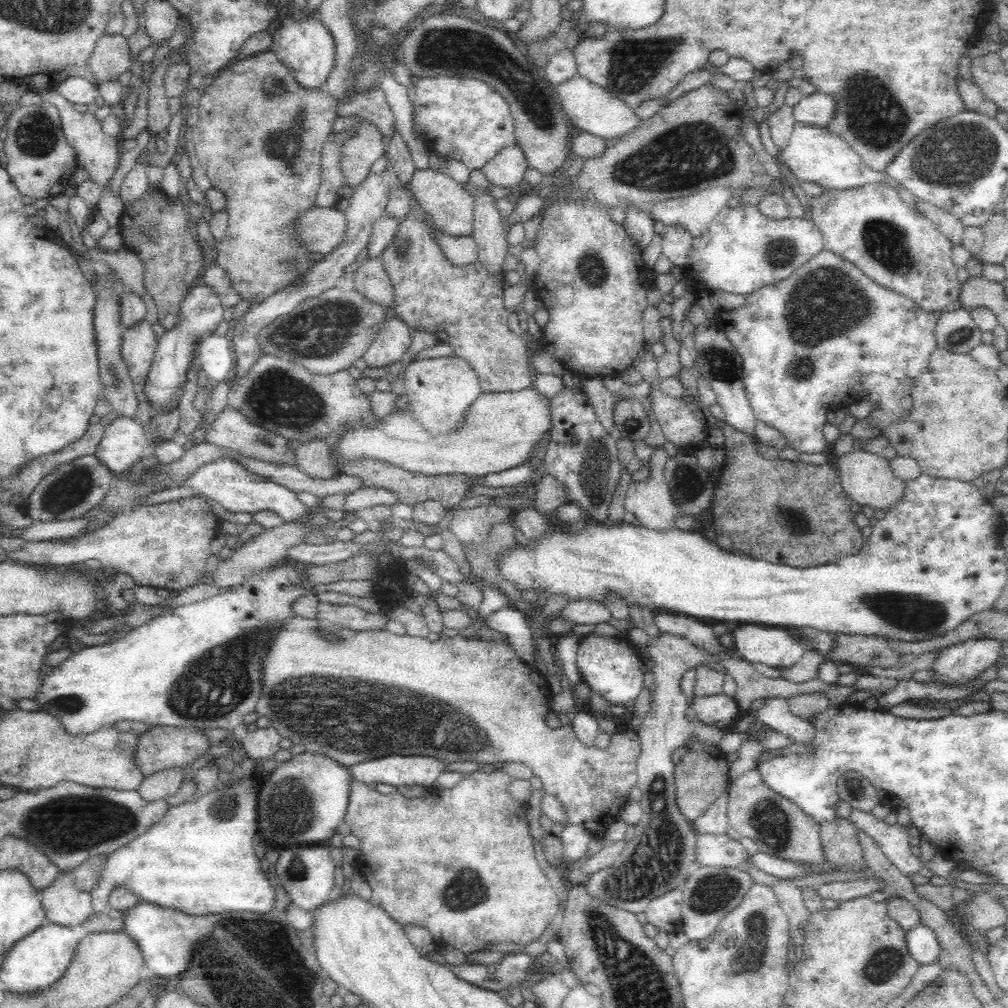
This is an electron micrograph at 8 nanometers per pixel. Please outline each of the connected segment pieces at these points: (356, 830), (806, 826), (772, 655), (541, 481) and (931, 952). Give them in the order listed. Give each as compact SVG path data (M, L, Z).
M348 772L347 780L347 807L343 822L350 826L351 834L356 836L357 846L361 855L358 860L357 869L360 874L364 874L366 882L371 888L371 898L369 902L380 909L386 916L390 917L398 924L415 924L427 928L435 944L438 946L454 946L466 955L472 952L480 952L506 944L506 942L516 942L519 945L526 945L540 938L540 935L550 921L555 916L560 907L560 896L552 888L550 880L544 875L542 869L536 861L533 851L533 838L529 833L528 823L525 818L524 805L516 805L507 797L505 784L510 780L501 772L472 772L462 774L460 780L450 788L441 789L430 785L426 788L424 796L406 796L402 792L378 792L374 785L360 781Z
M758 766L731 782L728 802L729 824L738 836L752 839L759 851L798 861L823 858L820 846L820 822L804 812L791 798L768 785Z
M744 626L734 628L736 654L752 664L767 664L777 669L792 666L805 653L801 640L780 628Z
M542 472L535 479L535 484L535 508L542 512L542 514L552 517L559 506L570 502L570 497L568 496L564 483L558 481L550 473Z
M920 920L916 926L908 929L906 942L910 953L921 965L939 962L942 947L940 947L938 935L928 924Z

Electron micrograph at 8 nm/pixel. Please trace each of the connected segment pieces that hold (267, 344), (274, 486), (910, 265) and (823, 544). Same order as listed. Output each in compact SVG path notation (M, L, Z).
M332 287L320 296L304 300L292 312L270 321L257 332L255 339L260 347L260 353L300 364L312 374L326 376L350 368L352 363L361 358L364 350L368 348L367 344L373 336L376 324L388 316L390 316L388 309L372 304L356 291L345 292Z
M224 456L213 458L211 461L205 462L196 472L194 476L188 478L186 482L198 492L218 501L226 509L232 512L256 512L259 510L267 510L275 512L284 522L297 524L301 526L307 533L320 534L324 538L324 542L334 542L334 521L326 516L323 511L316 511L315 508L306 506L296 491L284 486L280 483L272 482L265 476L254 474L252 471L246 470L241 464Z
M875 182L868 183L856 188L848 190L836 190L836 189L823 189L820 194L812 196L812 205L811 209L807 211L808 220L814 225L818 232L821 234L823 240L823 248L837 254L845 260L857 266L868 278L871 278L876 284L887 288L888 290L893 290L898 294L903 294L905 297L908 297L910 300L913 300L920 308L924 310L934 312L935 310L940 310L946 308L949 302L952 302L959 298L961 292L961 284L957 280L957 272L954 268L951 256L953 251L953 246L949 244L948 239L936 228L928 218L924 216L917 215L914 210L903 202L900 197L900 192L889 185L888 183Z
M681 368L680 381L684 388L682 401L691 410L692 416L707 428L717 428L725 438L725 462L713 488L711 514L716 527L716 541L722 547L735 547L746 551L754 558L762 558L774 563L805 568L824 564L828 560L838 560L843 556L856 554L863 546L862 528L854 522L852 497L843 489L833 463L813 464L784 458L764 458L754 447L754 438L748 433L716 419L709 407L704 406L698 396L698 377L690 369Z

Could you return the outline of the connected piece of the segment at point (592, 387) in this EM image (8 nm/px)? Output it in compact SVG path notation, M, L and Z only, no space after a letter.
M581 377L581 385L584 392L588 393L590 397L590 403L594 405L596 409L596 415L600 422L606 427L612 434L617 435L615 428L614 416L616 414L616 406L624 400L634 400L634 394L632 396L626 396L624 392L613 392L603 377Z

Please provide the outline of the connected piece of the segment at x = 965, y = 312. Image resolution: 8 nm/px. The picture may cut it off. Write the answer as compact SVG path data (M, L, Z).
M960 307L957 310L946 312L937 319L934 329L935 344L952 353L968 353L974 346L980 343L982 329L973 321L971 310L968 307Z

